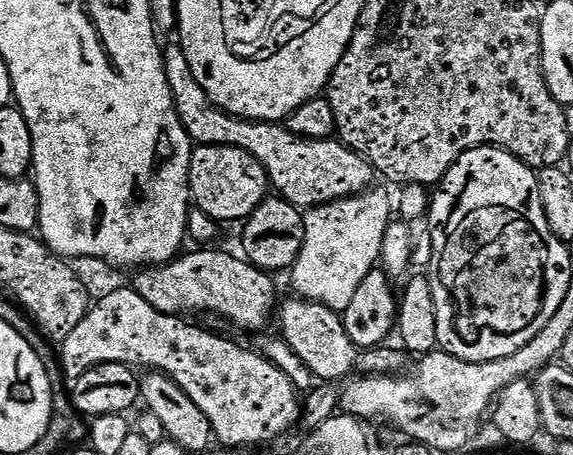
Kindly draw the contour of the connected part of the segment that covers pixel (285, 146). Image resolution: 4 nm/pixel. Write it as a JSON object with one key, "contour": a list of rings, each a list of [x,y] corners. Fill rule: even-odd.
{"contour":[[[172,41],[164,46],[164,63],[179,119],[192,142],[198,146],[233,146],[248,152],[264,166],[272,188],[293,206],[310,209],[337,202],[363,193],[376,182],[376,168],[338,138],[309,139],[295,135],[287,125],[237,118],[213,105],[193,75],[181,43]]]}

